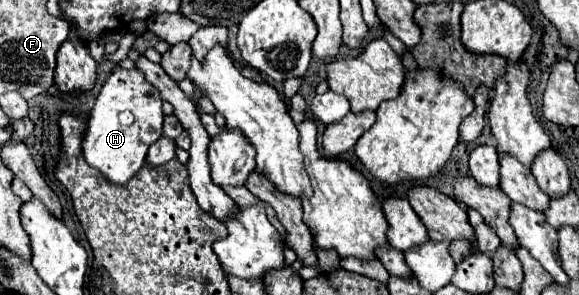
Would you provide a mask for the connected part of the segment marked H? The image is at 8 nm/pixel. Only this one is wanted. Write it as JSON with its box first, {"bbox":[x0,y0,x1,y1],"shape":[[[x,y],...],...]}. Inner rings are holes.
{"bbox":[82,68,162,184],"shape":[[[138,68],[114,70],[104,82],[90,112],[88,130],[82,142],[86,162],[98,168],[110,182],[126,184],[142,168],[150,144],[162,136],[162,120],[160,92],[144,78],[144,74]],[[130,114],[134,116],[132,124]]]}

